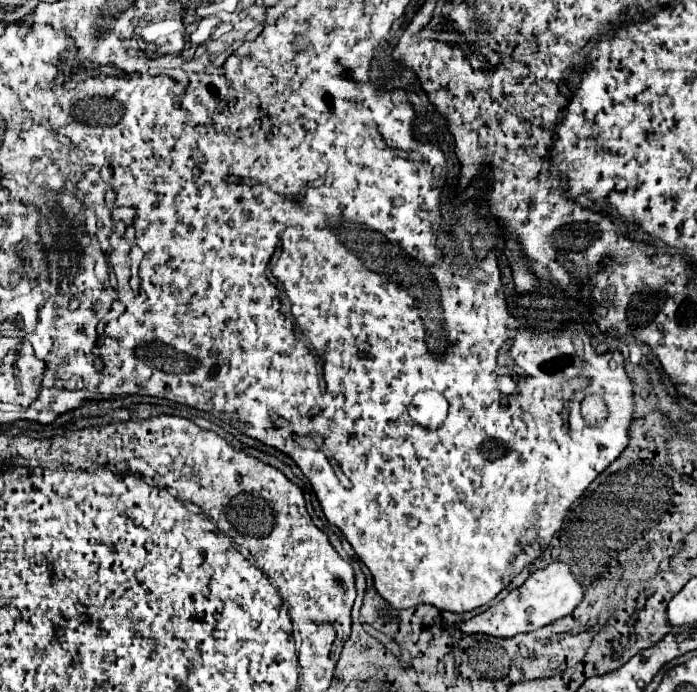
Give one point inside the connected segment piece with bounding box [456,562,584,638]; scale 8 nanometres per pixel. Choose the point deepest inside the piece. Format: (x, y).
(552, 593)

